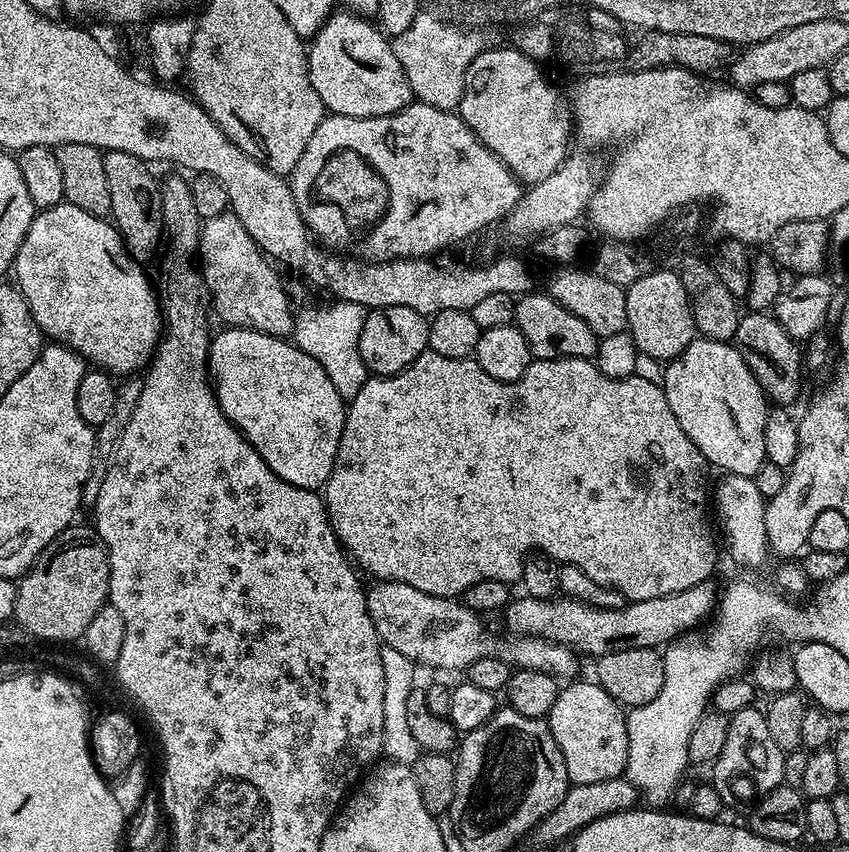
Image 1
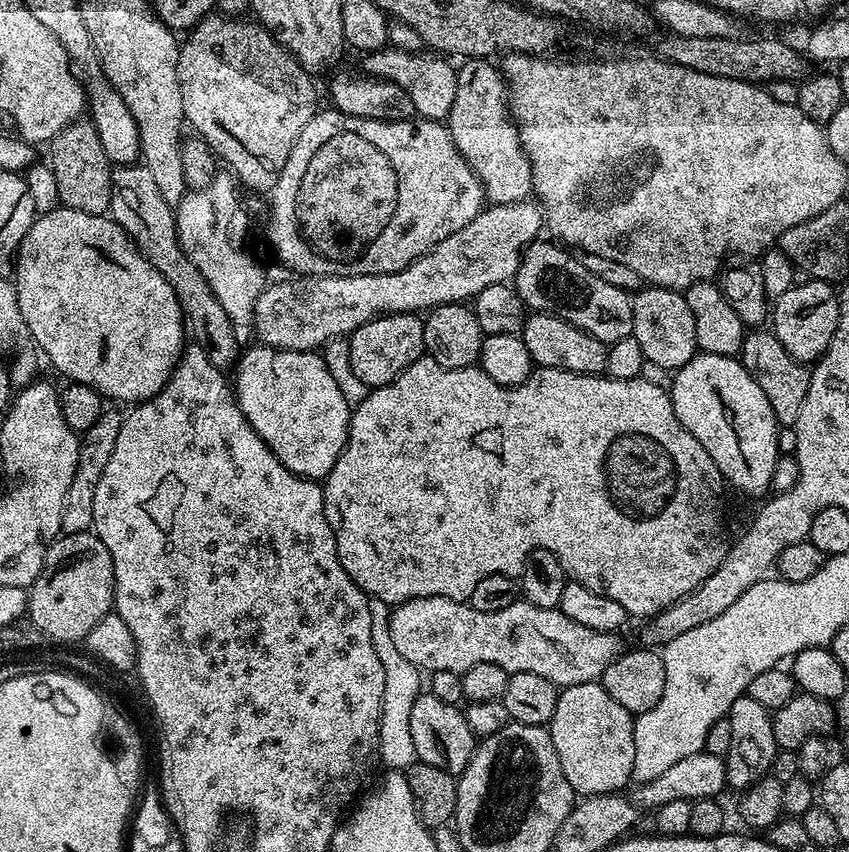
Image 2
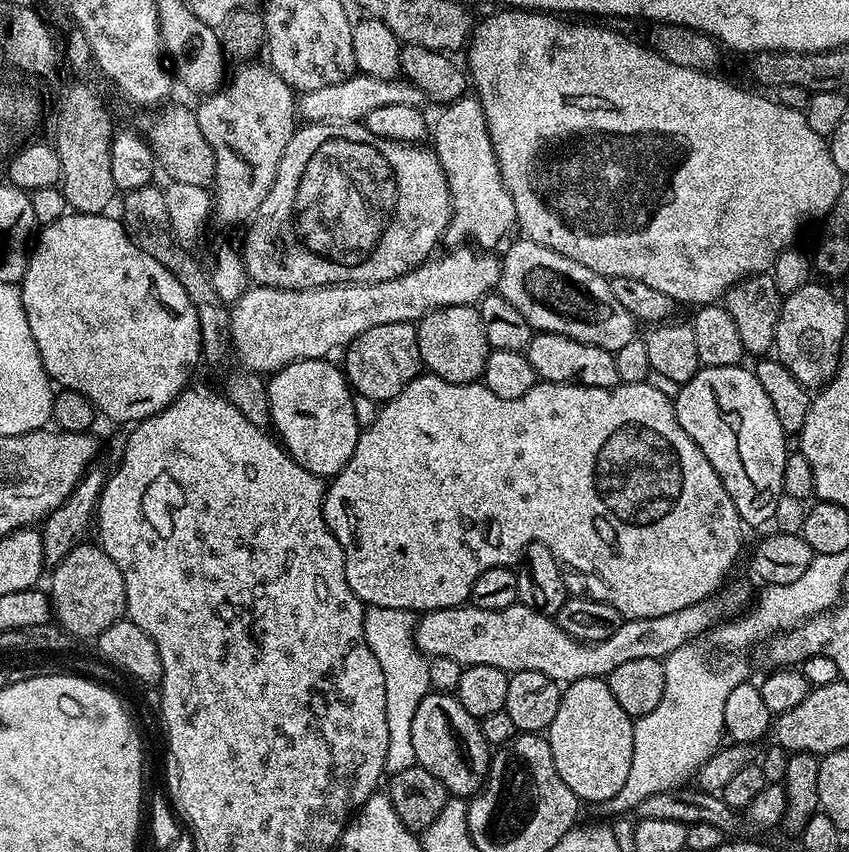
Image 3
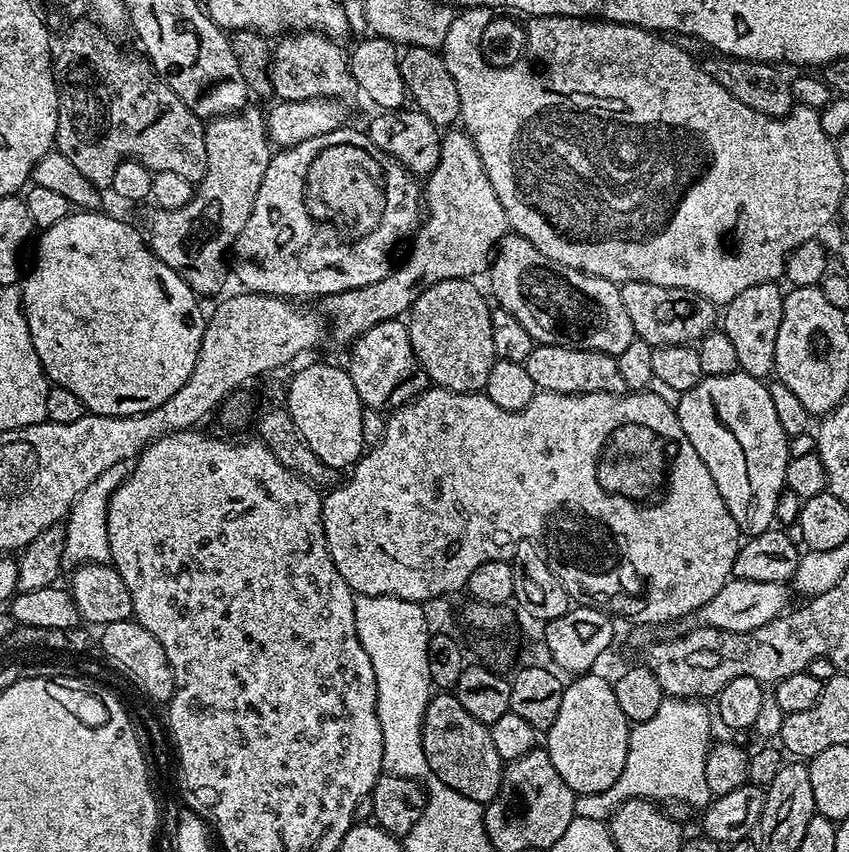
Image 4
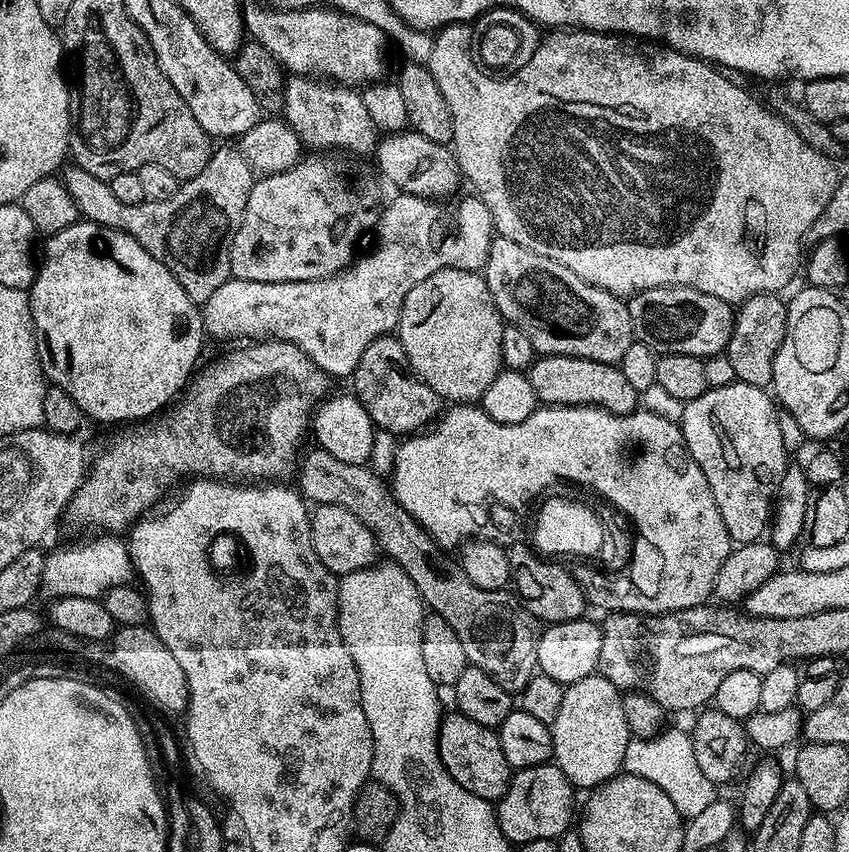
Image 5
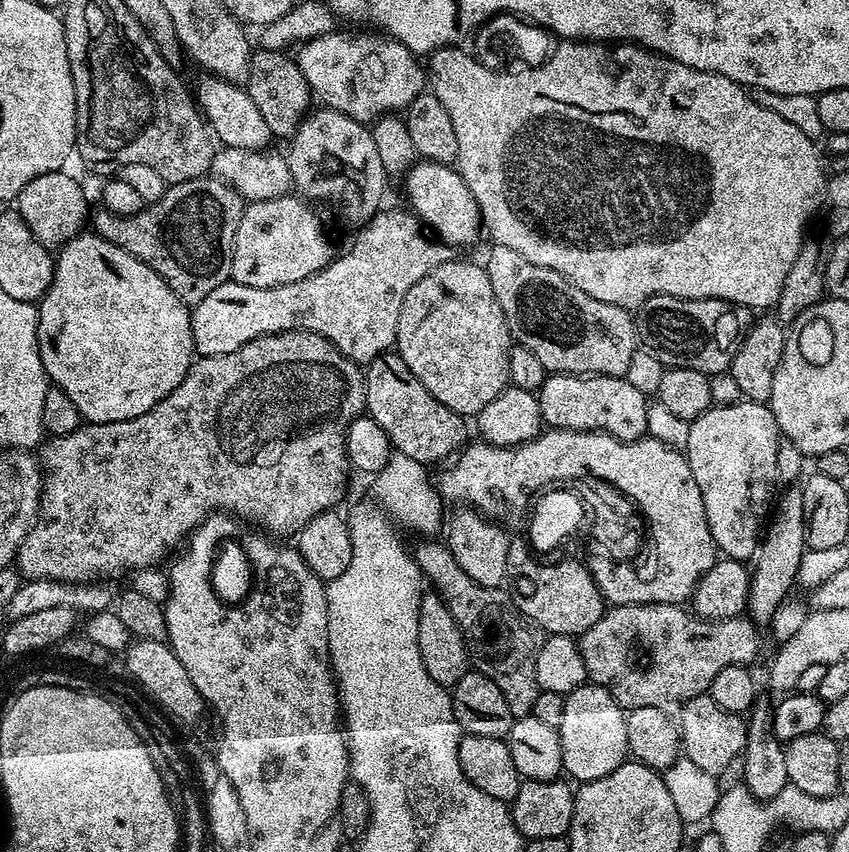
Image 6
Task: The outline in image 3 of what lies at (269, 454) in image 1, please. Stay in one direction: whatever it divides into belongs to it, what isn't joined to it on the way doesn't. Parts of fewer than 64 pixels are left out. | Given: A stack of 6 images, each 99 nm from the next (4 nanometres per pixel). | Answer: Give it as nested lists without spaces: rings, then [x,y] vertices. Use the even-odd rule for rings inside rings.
[[[328,358],[295,360],[285,368],[271,373],[266,380],[272,415],[271,427],[276,428],[275,435],[279,443],[284,451],[294,458],[294,462],[298,462],[298,466],[321,478],[334,477],[344,469],[358,446],[358,438],[362,431],[360,423],[354,418],[354,392],[349,385],[348,377],[330,361]]]

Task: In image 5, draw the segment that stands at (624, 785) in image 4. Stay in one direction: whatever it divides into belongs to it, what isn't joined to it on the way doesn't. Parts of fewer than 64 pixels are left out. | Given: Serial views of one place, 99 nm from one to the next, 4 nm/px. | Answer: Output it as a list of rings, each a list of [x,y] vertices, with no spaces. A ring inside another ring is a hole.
[[[671,728],[655,736],[629,739],[623,771],[629,776],[646,778],[646,782],[658,786],[658,790],[662,790],[662,794],[674,802],[681,817],[691,818],[718,798],[718,788],[702,774],[702,770],[698,770],[698,758],[694,758],[691,735],[687,731],[679,732]]]

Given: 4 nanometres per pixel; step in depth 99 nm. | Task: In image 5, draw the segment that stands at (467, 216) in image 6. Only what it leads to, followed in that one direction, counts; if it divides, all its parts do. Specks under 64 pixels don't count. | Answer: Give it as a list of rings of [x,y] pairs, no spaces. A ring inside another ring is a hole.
[[[405,130],[390,132],[379,137],[374,153],[374,161],[380,172],[400,192],[408,192],[411,196],[427,196],[429,198],[448,198],[459,184],[462,184],[462,173],[456,167],[455,155],[446,144],[430,142],[422,134]]]

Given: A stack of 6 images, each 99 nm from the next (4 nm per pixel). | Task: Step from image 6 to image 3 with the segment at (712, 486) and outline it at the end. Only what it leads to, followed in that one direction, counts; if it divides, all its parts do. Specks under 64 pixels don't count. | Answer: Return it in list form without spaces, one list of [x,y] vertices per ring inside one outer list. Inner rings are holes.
[[[701,367],[690,382],[680,385],[674,403],[682,430],[690,434],[718,478],[722,478],[722,486],[726,486],[741,521],[751,526],[774,519],[780,508],[784,496],[782,470],[786,470],[790,445],[766,390],[762,390],[762,382],[758,382],[751,367],[744,367]]]

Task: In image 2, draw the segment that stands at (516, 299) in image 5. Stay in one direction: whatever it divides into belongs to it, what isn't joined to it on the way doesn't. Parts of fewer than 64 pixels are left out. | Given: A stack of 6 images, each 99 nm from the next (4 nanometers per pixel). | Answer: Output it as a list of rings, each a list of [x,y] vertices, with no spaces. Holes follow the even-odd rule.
[[[540,238],[529,244],[524,249],[524,255],[520,257],[520,265],[514,277],[514,287],[532,312],[549,312],[552,316],[578,326],[578,330],[598,338],[603,344],[610,345],[632,335],[632,323],[634,322],[632,296],[618,290],[618,286],[610,286],[610,282],[602,282],[602,278],[594,278],[594,274],[590,274],[590,270],[582,266],[580,259],[571,251],[561,247],[559,243]]]

